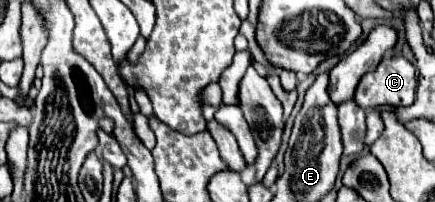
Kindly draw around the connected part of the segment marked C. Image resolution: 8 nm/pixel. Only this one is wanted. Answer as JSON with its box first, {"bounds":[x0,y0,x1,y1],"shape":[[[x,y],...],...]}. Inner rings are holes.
{"bounds":[354,56,416,110],"shape":[[[386,56],[376,70],[368,72],[358,88],[354,100],[364,110],[394,104],[410,106],[416,98],[416,68],[404,56]]]}

